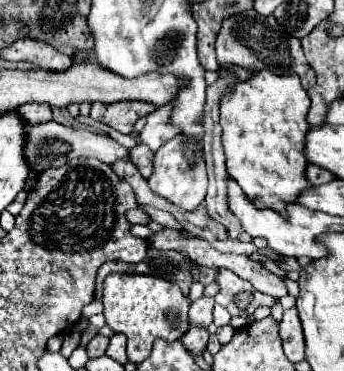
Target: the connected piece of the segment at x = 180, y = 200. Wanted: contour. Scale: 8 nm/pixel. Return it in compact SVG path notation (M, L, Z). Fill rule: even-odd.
M173 138L169 140L165 146L161 146L155 154L153 160L153 174L147 180L149 188L157 194L161 194L163 198L167 198L171 204L183 208L183 210L195 210L197 206L201 206L201 202L205 200L208 188L208 176L206 171L206 164L202 153L197 156L197 162L194 167L185 164L185 156L181 152L181 138Z

